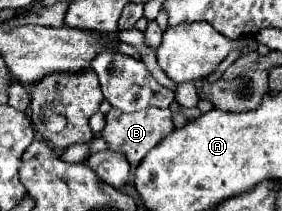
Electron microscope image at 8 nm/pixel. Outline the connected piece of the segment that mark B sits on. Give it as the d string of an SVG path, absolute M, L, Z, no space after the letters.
M112 108L106 114L106 128L102 132L102 138L106 140L110 150L122 152L128 158L130 166L136 168L142 162L142 158L152 148L156 148L172 130L174 130L174 122L172 122L172 112L168 108L148 108L138 112L120 112Z

